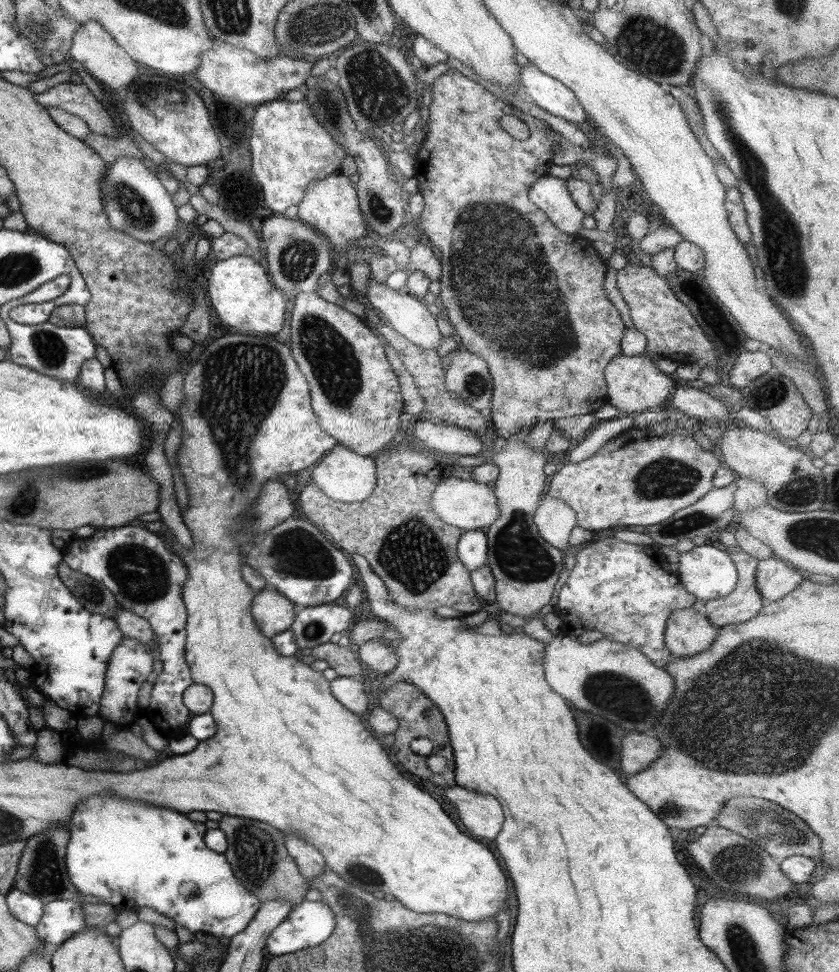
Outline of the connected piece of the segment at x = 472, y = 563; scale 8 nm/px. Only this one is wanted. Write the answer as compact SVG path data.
M481 529L462 531L456 544L456 555L459 562L473 572L486 564L487 541Z

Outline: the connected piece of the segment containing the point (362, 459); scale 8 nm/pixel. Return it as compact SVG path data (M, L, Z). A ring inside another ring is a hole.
M336 444L329 452L323 455L317 467L313 469L311 481L331 500L346 504L361 502L361 500L369 496L371 489L375 486L377 480L375 468L370 456L359 456L348 448Z

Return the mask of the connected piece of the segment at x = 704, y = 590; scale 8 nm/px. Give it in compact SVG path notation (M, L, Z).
M704 543L680 553L676 576L689 594L692 594L697 600L707 602L714 598L727 596L735 588L738 572L725 551Z

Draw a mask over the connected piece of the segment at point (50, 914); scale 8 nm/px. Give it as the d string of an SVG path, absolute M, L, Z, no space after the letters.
M59 899L46 902L43 914L34 926L44 943L59 946L86 928L79 899Z

